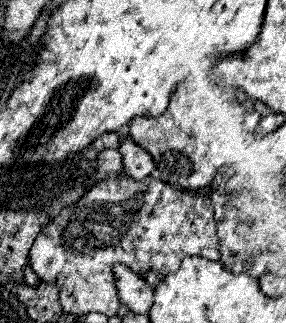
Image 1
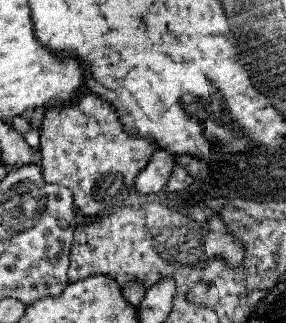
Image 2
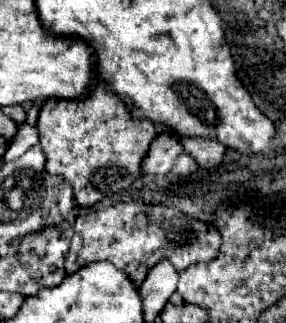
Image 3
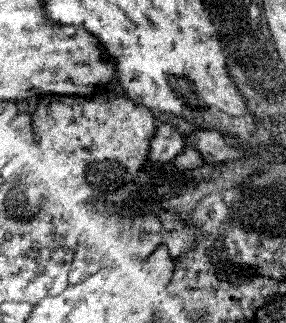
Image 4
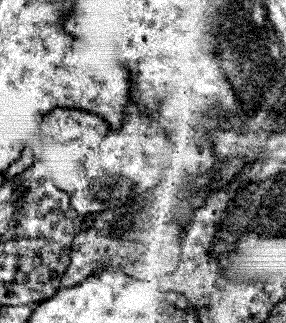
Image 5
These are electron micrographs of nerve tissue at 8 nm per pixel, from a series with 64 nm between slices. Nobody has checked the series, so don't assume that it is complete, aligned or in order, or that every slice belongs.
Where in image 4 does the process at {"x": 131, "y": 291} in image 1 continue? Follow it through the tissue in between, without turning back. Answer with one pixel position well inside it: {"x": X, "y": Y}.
{"x": 158, "y": 269}

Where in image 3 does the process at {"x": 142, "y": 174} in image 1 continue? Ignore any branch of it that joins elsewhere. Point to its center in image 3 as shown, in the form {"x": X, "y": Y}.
{"x": 162, "y": 156}

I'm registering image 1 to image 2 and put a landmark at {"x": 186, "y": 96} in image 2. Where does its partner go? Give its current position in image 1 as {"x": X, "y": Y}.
{"x": 97, "y": 75}

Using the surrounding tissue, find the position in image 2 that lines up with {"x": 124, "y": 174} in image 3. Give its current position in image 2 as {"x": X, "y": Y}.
{"x": 126, "y": 186}

